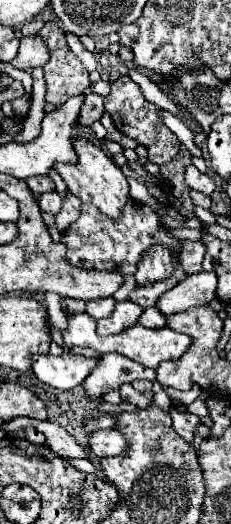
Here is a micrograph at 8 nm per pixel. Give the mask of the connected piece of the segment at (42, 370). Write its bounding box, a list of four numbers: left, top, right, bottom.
[32,352,98,390]

